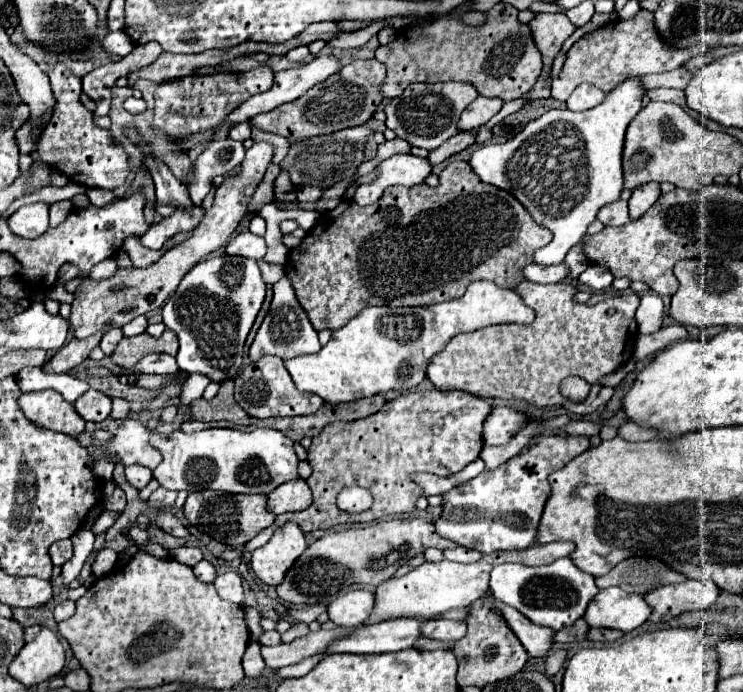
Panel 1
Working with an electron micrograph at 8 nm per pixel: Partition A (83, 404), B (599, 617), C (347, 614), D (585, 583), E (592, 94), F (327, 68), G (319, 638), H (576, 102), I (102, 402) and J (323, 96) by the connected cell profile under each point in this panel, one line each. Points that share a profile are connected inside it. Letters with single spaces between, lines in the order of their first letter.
A I
B
C
D
E H
F
G
J

